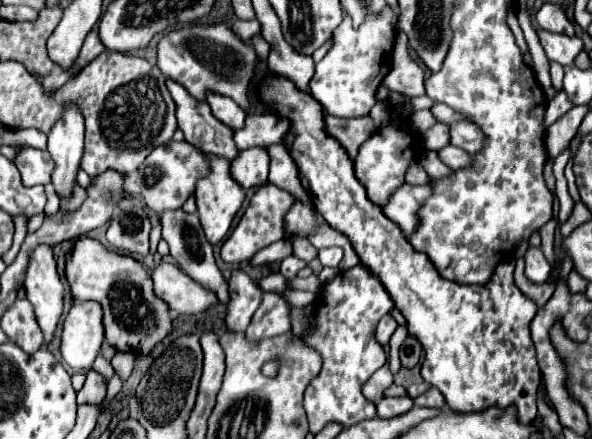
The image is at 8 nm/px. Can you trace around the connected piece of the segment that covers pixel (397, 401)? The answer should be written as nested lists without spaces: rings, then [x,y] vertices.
[[[383,397],[377,403],[377,417],[381,417],[381,419],[397,417],[397,415],[409,411],[411,407],[413,407],[413,401],[409,397]]]

